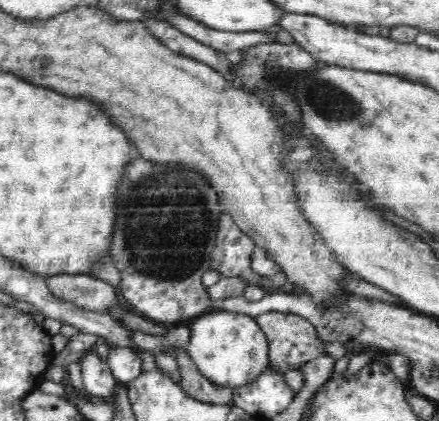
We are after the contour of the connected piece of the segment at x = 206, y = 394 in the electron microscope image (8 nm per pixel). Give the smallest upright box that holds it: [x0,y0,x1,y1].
[164,348,234,404]

